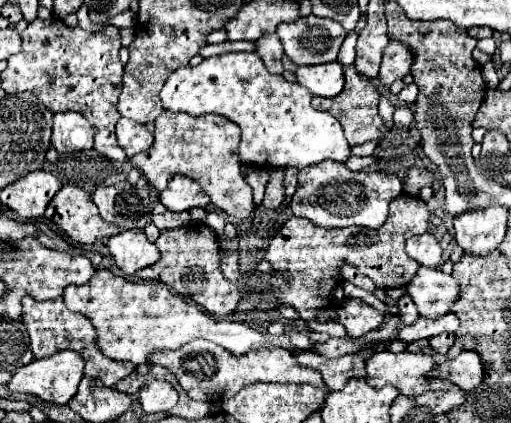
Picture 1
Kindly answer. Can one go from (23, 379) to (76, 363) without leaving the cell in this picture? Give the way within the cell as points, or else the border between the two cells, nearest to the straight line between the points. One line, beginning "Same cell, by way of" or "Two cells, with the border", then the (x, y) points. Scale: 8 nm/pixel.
Same cell, by way of (49, 373)

